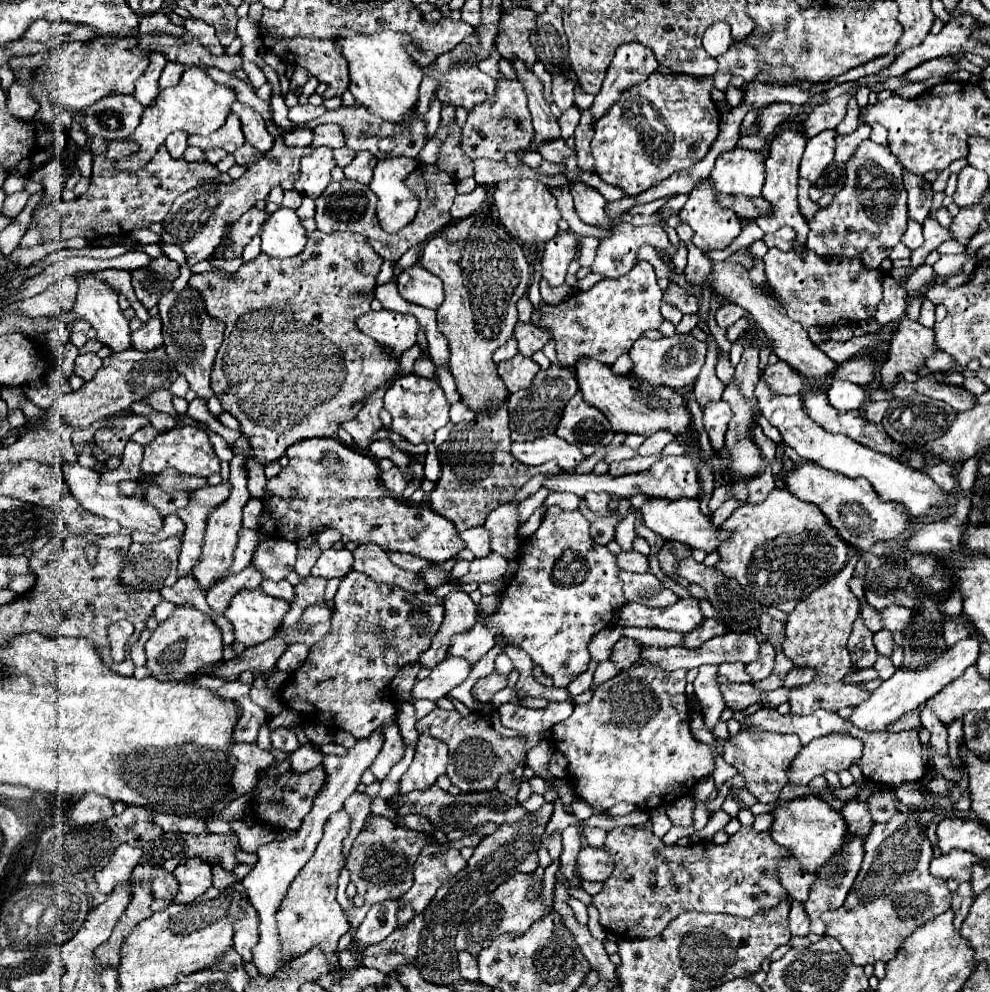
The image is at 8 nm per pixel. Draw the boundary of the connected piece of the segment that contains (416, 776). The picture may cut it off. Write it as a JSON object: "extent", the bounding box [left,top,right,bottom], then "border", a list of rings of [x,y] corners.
{"extent":[400,735,448,793],"border":[[[420,735],[416,745],[416,755],[408,771],[400,779],[400,793],[408,793],[414,789],[428,789],[436,783],[440,775],[446,773],[448,763],[448,747],[434,737]]]}

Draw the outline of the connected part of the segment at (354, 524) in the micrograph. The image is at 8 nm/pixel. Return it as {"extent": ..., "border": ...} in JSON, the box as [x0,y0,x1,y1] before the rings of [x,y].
{"extent":[260,437,466,563],"border":[[[312,437],[312,441],[300,441],[286,451],[290,463],[266,483],[266,497],[262,499],[264,509],[260,513],[260,531],[268,537],[280,537],[286,541],[298,541],[308,535],[318,535],[324,529],[336,529],[354,543],[374,543],[384,551],[400,551],[424,557],[432,563],[444,563],[454,559],[460,551],[466,549],[464,541],[460,541],[460,533],[452,521],[440,517],[432,509],[424,509],[420,505],[408,505],[402,499],[394,499],[380,485],[380,469],[376,461],[368,455],[362,455],[338,439],[332,437]]]}

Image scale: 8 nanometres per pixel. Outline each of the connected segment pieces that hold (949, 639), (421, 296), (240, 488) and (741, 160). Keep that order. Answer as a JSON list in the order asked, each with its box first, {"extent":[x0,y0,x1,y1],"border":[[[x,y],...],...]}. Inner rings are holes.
[{"extent":[944,621,968,647],"border":[[[948,621],[944,623],[944,641],[948,647],[952,647],[956,641],[960,639],[966,639],[968,637],[968,629],[962,625],[962,623],[954,623],[954,621]]]},{"extent":[396,263,444,309],"border":[[[414,263],[410,269],[402,271],[396,279],[400,295],[414,303],[414,305],[424,305],[426,309],[438,309],[444,293],[442,293],[442,281],[428,273],[424,267],[420,267],[418,263]],[[424,301],[424,303],[422,303]],[[430,301],[438,301],[438,303],[430,303]]]},{"extent":[192,455,250,589],"border":[[[236,455],[230,461],[230,485],[232,485],[230,497],[208,515],[202,555],[200,555],[198,565],[192,569],[192,577],[200,583],[202,589],[210,589],[210,585],[216,579],[220,579],[226,571],[230,571],[230,567],[234,563],[234,549],[236,549],[236,541],[238,541],[236,533],[242,527],[242,507],[250,499],[250,493],[248,493],[248,487],[246,487],[246,473],[242,469],[242,457],[240,455]]]},{"extent":[710,147,764,197],"border":[[[734,147],[716,159],[710,175],[718,193],[760,197],[764,183],[764,157],[758,151],[746,151]]]}]

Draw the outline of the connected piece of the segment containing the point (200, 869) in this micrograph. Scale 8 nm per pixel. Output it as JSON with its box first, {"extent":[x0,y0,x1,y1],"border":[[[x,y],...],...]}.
{"extent":[174,859,212,903],"border":[[[188,859],[174,869],[178,879],[178,893],[174,895],[174,903],[192,903],[192,899],[200,897],[212,885],[212,867],[200,859]]]}

